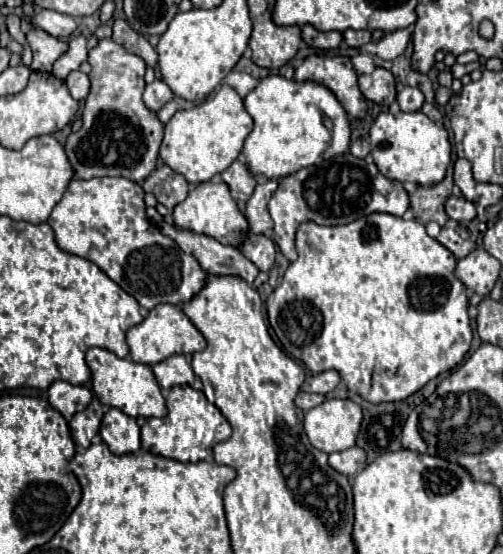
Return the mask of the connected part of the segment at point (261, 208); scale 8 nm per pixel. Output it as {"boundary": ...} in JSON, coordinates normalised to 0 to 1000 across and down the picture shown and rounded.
{"boundary":[[[551,325],[519,329],[503,343],[499,357],[491,361],[487,394],[495,401],[499,419],[507,419],[507,422],[535,422],[539,419],[543,397],[539,397],[539,390],[531,383],[531,368],[535,368],[535,357],[543,354],[547,343],[551,343]]]}

